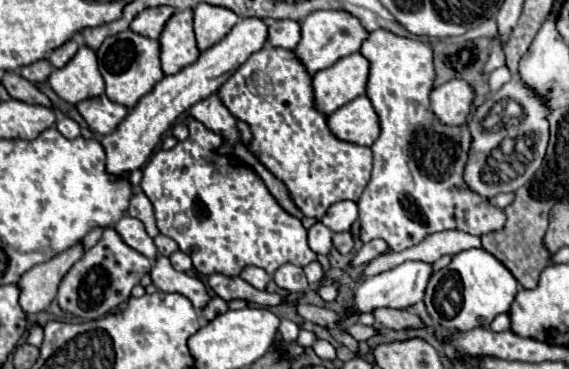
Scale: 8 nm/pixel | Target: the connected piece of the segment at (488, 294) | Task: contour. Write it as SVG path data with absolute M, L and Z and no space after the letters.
M467 249L453 255L451 263L431 277L425 293L425 307L445 329L469 331L475 327L489 327L495 315L509 313L517 287L517 279L495 255L485 249Z

